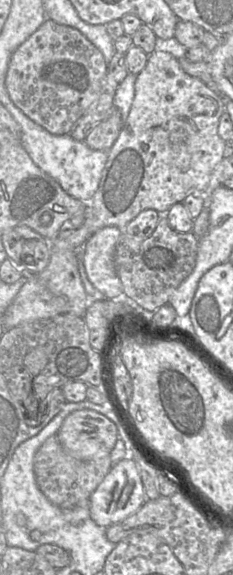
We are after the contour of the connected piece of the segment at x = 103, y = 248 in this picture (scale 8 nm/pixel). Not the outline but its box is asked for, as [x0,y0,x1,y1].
[83,226,123,298]

